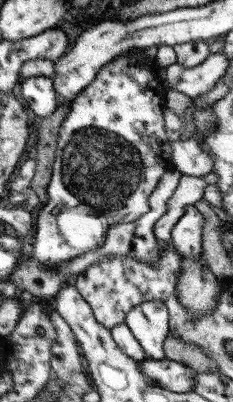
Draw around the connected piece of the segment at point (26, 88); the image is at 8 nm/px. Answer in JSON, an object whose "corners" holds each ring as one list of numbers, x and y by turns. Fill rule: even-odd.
{"corners":[[31,76,21,78,19,81,19,98,25,108,29,108,33,115,49,117,58,104,55,102,55,90,49,78,44,76]]}

